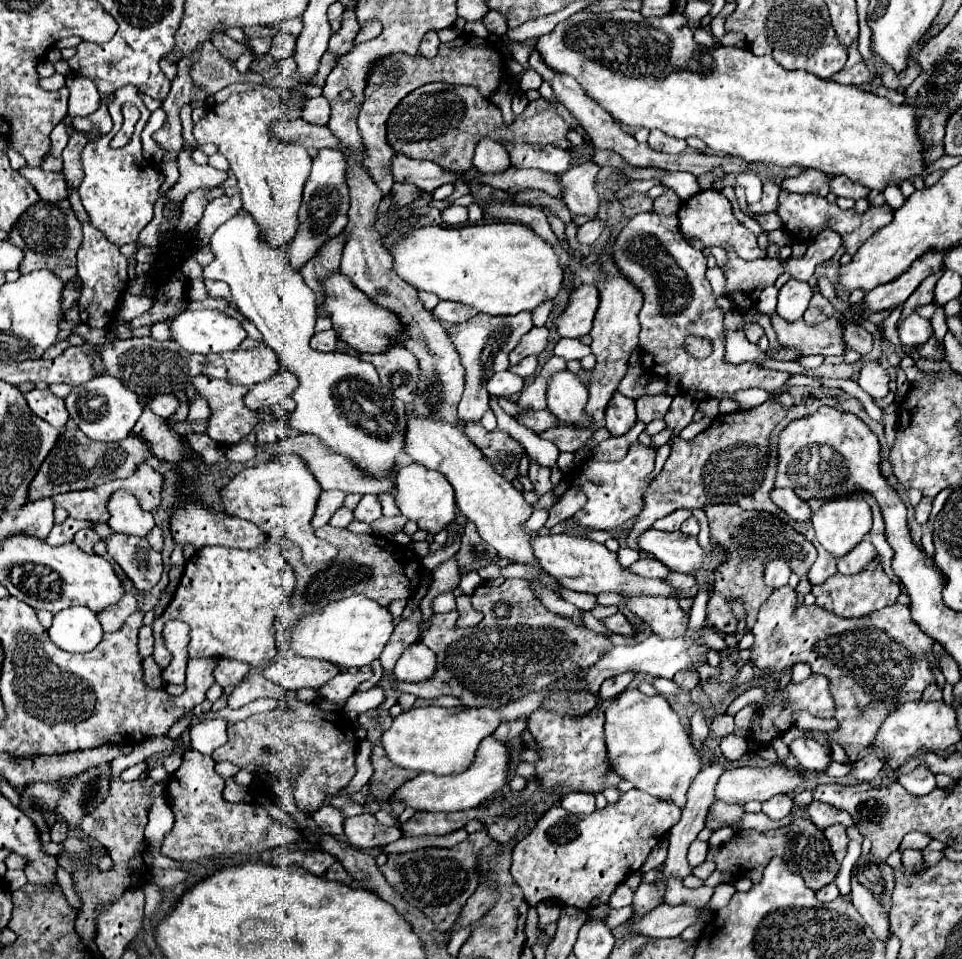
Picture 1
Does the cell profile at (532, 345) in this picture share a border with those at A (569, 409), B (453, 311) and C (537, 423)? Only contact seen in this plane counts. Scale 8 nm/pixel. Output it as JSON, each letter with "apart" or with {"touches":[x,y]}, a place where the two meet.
{"A":"apart","B":"apart","C":"apart"}

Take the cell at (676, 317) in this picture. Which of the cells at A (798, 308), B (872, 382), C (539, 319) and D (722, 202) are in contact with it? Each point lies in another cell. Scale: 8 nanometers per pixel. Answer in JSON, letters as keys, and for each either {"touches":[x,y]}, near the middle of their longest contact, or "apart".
{"A":"apart","B":"apart","C":"apart","D":{"touches":[679,225]}}

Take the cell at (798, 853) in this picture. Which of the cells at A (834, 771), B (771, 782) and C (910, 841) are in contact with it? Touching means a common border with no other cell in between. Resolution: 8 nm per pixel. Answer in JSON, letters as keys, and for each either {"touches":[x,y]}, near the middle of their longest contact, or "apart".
{"A":"apart","B":"apart","C":"apart"}

